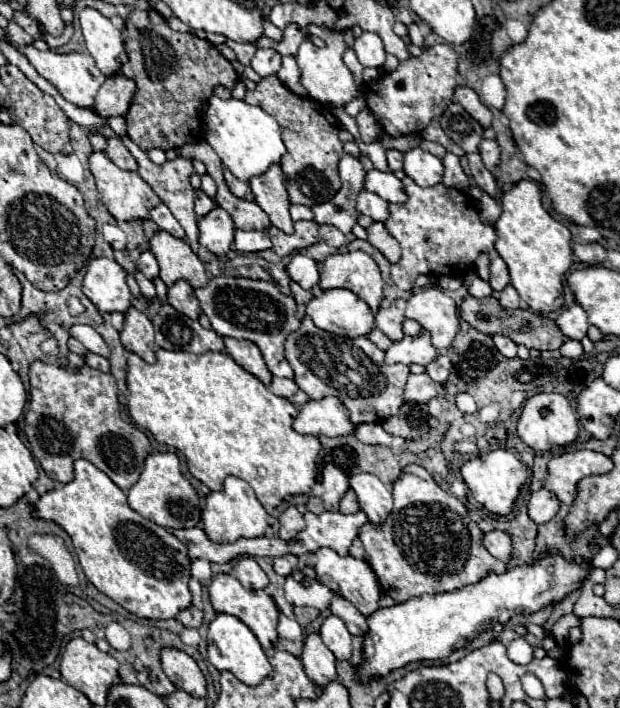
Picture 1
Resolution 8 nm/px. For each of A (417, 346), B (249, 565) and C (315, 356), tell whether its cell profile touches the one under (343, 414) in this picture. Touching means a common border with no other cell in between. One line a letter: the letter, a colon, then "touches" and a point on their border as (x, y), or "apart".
A: apart
B: apart
C: touches (342, 403)

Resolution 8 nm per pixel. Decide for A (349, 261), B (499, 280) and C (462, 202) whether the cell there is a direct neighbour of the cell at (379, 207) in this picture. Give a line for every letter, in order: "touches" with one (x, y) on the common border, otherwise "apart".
A: apart
B: apart
C: touches (388, 214)

